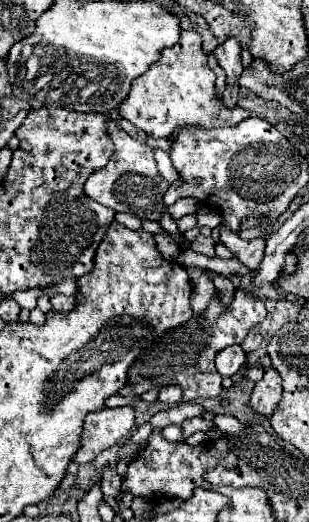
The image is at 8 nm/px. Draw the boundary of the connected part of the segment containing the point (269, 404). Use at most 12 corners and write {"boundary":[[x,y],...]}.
{"boundary":[[274,368],[256,382],[250,408],[270,416],[282,398]]}

